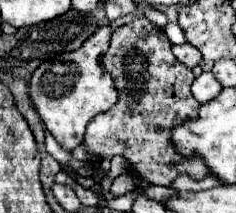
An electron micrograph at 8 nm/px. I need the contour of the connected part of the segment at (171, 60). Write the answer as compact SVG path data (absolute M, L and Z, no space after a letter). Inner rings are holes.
M146 17L114 29L110 49L102 63L118 87L118 103L98 115L88 125L84 137L84 147L96 159L122 155L128 159L128 165L144 175L152 185L170 185L182 173L192 179L204 177L202 161L184 161L184 157L172 149L172 125L176 121L194 119L200 105L190 93L194 81L192 71L176 61L170 47L172 43L166 33Z

